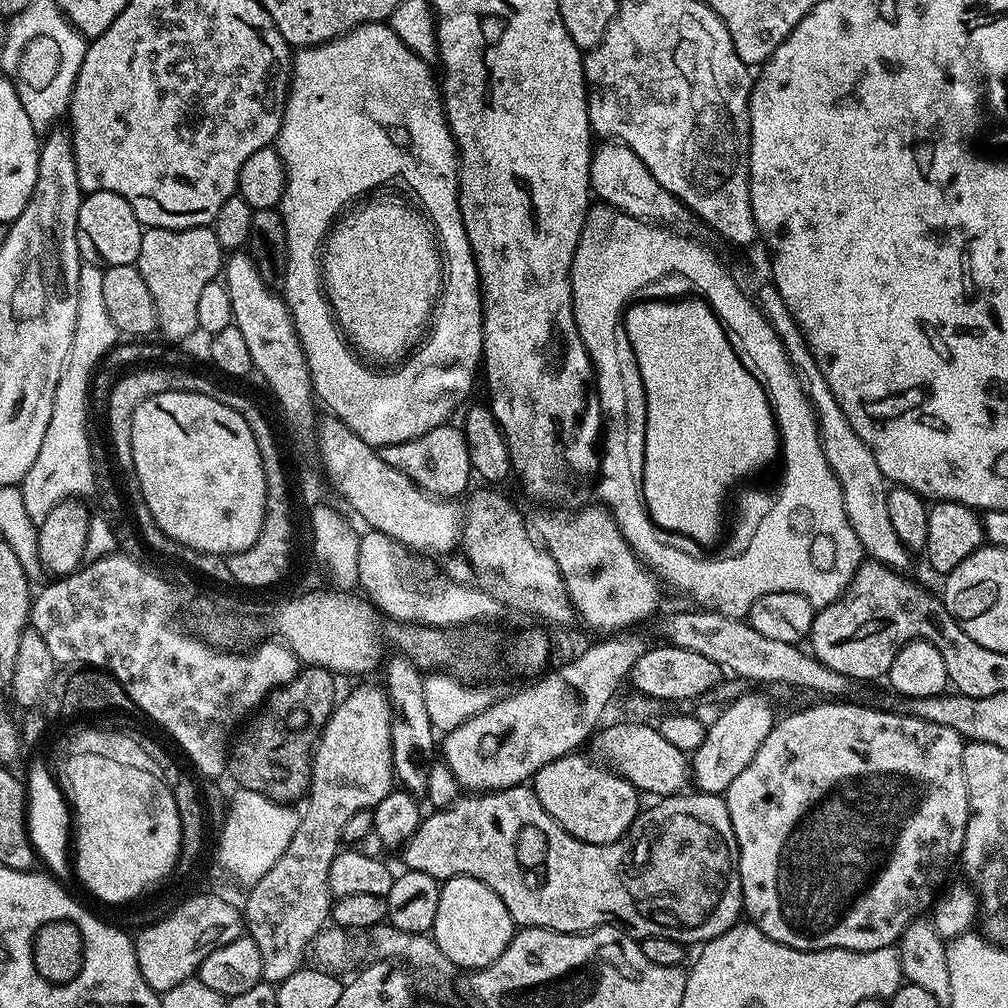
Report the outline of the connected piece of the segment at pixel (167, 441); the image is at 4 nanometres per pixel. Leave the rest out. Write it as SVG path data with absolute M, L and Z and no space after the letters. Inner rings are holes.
M163 392L146 398L134 412L133 468L157 526L182 547L216 557L250 550L264 532L266 478L262 458L246 418L230 406L197 392Z

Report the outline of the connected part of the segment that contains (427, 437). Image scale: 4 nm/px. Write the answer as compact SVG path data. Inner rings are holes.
M452 422L440 424L434 430L426 430L418 438L410 438L406 442L385 444L379 449L382 462L386 466L394 466L394 470L402 470L410 482L414 482L429 496L441 500L455 501L464 491L469 491L468 483L474 480L474 469L470 462L470 450L463 431Z

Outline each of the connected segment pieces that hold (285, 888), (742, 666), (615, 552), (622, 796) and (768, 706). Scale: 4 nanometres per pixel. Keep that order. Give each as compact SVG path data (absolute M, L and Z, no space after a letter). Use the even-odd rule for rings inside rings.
M364 684L361 688L356 688L348 697L341 699L337 703L336 708L332 711L332 717L324 724L324 731L320 734L320 739L314 745L312 754L312 781L308 787L306 797L306 805L308 809L299 813L300 821L298 822L298 830L294 830L294 838L290 842L290 846L286 846L286 854L282 854L282 858L278 858L278 862L274 866L270 866L270 870L266 870L266 874L262 874L262 878L258 883L251 885L247 889L248 896L245 904L242 904L242 915L245 921L245 929L247 935L254 938L254 942L258 945L258 950L262 953L262 974L263 981L273 986L278 986L285 981L290 975L296 973L305 963L304 956L309 953L310 947L321 930L325 929L331 915L332 896L328 890L328 875L330 874L330 866L334 862L336 853L342 848L342 826L346 826L346 818L354 818L354 814L359 812L367 812L378 806L378 802L382 802L382 798L386 798L394 790L394 777L392 774L392 739L390 738L390 726L392 725L392 708L388 705L388 693L383 687L372 684Z
M707 610L692 611L696 612L674 612L666 615L660 622L663 639L676 648L692 650L710 659L727 673L730 671L740 678L764 684L784 682L788 686L824 692L830 698L843 697L840 695L854 688L849 677L828 669L807 651L802 652L799 645L765 638L739 617Z
M599 503L575 510L552 510L540 520L539 539L556 561L579 623L598 634L620 634L656 612L662 584L622 538L622 530Z
M571 754L542 766L530 786L546 814L574 838L591 844L609 844L622 838L642 811L641 793L626 778L587 755Z
M748 692L737 698L733 704L724 708L724 713L713 724L707 725L708 733L698 746L698 750L690 756L690 780L701 792L723 794L727 792L730 782L750 766L750 758L758 754L758 746L766 742L766 734L770 734L774 723L772 704L764 696L756 692Z

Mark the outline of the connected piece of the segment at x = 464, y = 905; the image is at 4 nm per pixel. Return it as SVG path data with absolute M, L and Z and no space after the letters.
M455 876L443 881L439 887L438 914L434 914L430 933L438 950L442 950L442 954L446 954L446 958L450 958L450 962L460 970L490 966L490 962L510 946L518 931L510 910L506 910L506 902L502 902L486 882L478 882L478 878Z

